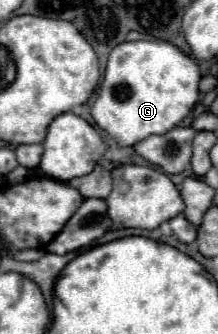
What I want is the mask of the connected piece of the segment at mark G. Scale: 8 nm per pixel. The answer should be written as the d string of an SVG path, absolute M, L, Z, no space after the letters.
M122 42L108 56L104 82L92 106L94 122L120 146L134 146L146 136L166 134L196 106L198 82L196 62L170 42Z

